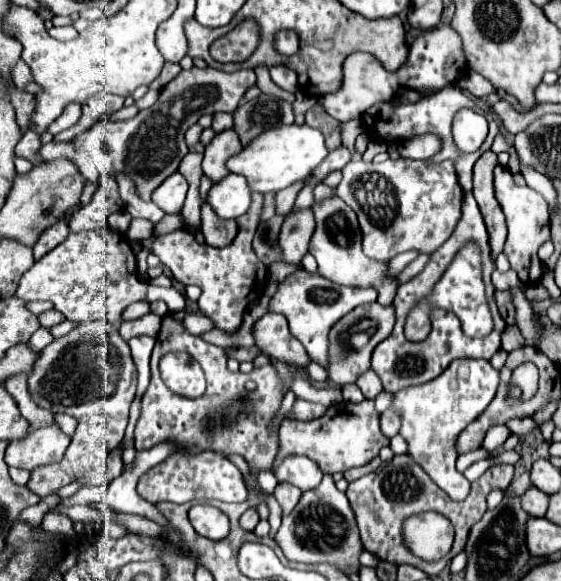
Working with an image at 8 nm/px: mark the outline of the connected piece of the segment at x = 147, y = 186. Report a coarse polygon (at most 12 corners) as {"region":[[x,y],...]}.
{"region":[[180,71],[128,121],[78,141],[108,145],[144,201],[188,153],[184,133],[234,111],[254,71]]}

